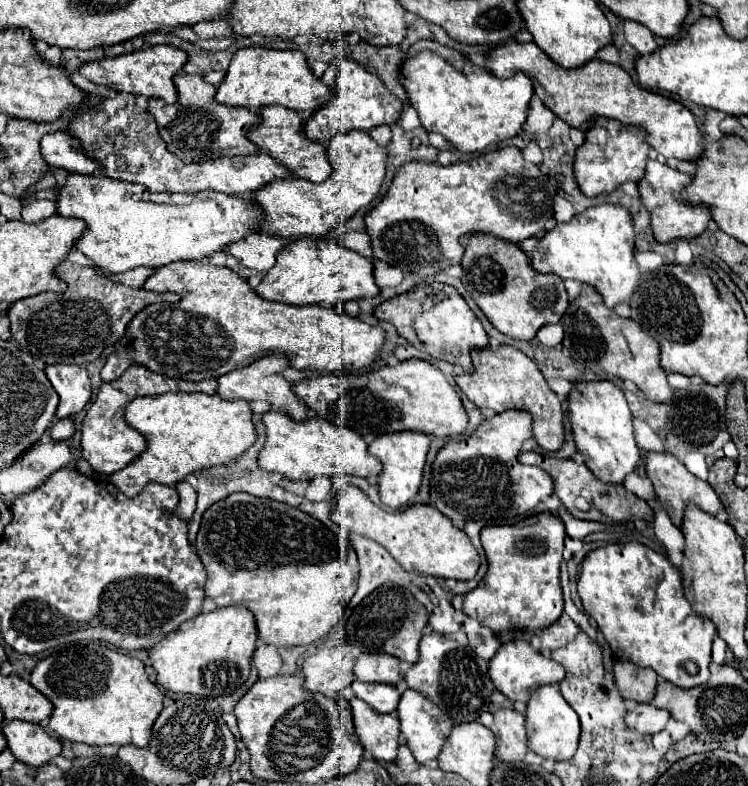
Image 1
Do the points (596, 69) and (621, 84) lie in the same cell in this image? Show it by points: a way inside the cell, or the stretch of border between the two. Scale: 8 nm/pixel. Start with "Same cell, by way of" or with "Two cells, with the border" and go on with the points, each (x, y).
Same cell, by way of (621, 81)

